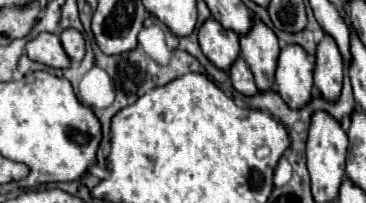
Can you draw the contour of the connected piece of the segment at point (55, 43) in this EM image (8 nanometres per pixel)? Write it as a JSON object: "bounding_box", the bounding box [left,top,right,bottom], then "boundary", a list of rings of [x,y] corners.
{"bounding_box":[26,33,72,69],"boundary":[[[40,33],[36,39],[28,41],[26,55],[28,59],[38,61],[46,67],[54,67],[54,69],[64,69],[72,65],[68,55],[62,49],[60,39],[54,33]]]}

